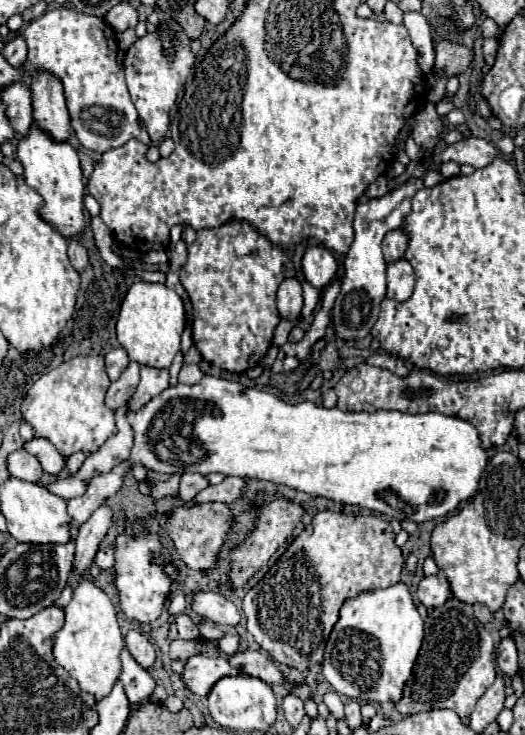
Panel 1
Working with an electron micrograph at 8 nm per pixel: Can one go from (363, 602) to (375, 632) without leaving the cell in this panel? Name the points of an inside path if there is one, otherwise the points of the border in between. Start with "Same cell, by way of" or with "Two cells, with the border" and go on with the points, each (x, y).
Same cell, by way of (369, 617)

